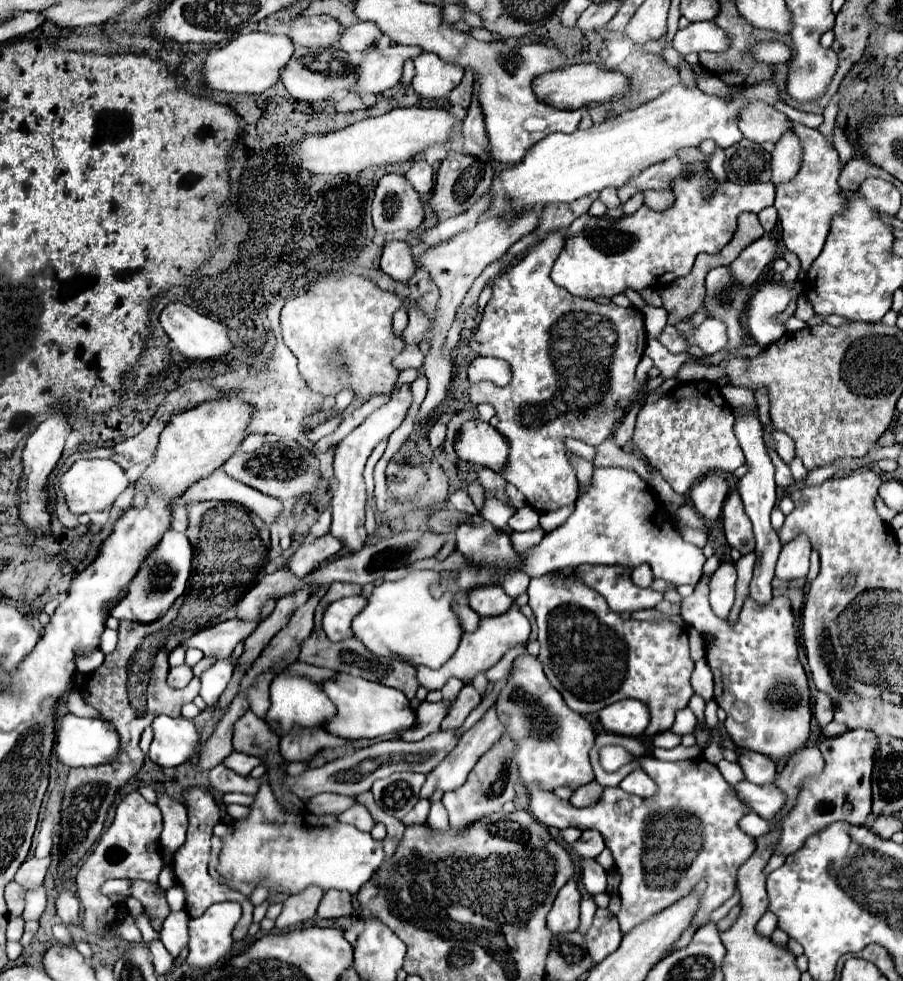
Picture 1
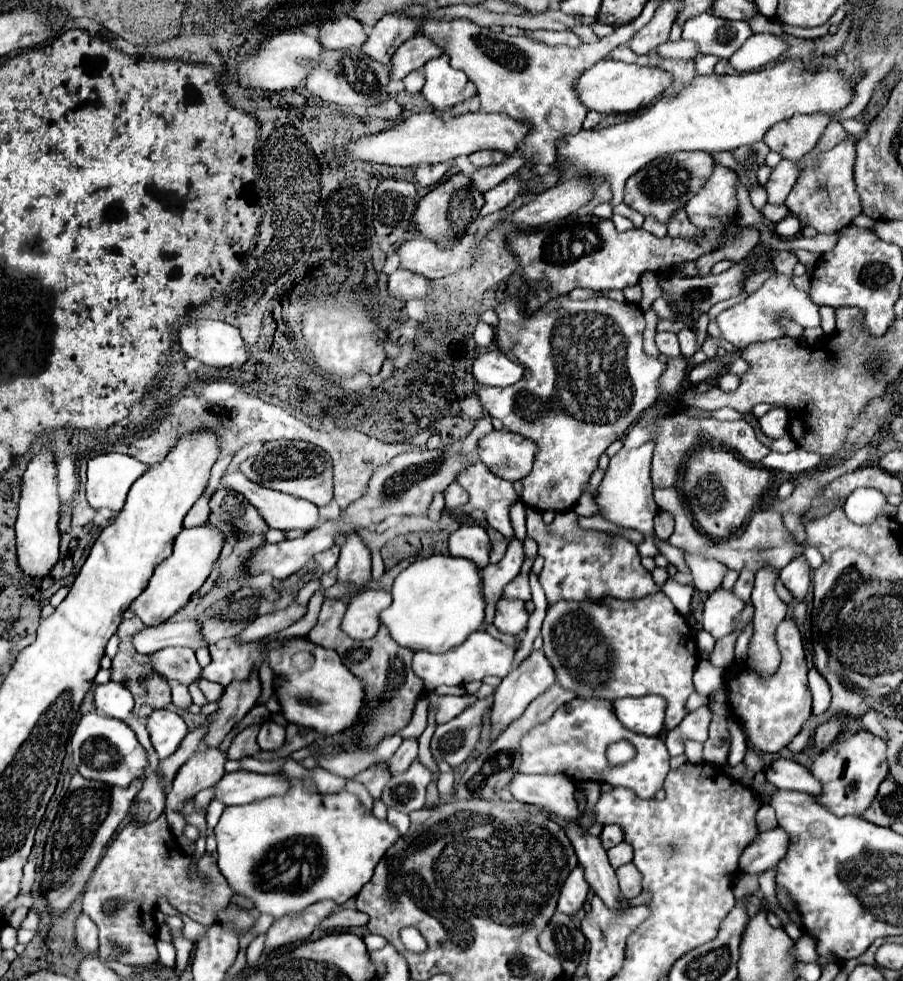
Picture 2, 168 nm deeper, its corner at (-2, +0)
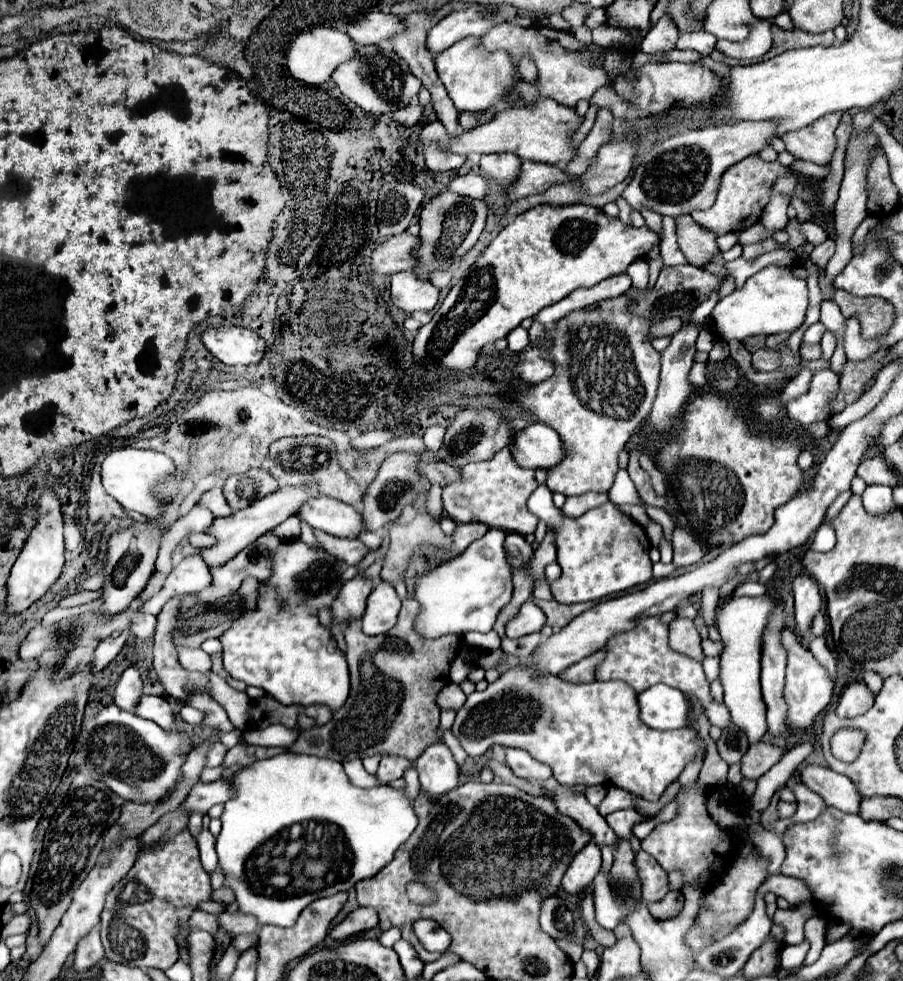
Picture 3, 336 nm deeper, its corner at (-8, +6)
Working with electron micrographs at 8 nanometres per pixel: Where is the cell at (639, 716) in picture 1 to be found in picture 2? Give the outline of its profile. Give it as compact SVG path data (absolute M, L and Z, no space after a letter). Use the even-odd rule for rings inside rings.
M661 696L619 698L613 704L615 714L625 728L645 736L659 736L663 732L665 700Z

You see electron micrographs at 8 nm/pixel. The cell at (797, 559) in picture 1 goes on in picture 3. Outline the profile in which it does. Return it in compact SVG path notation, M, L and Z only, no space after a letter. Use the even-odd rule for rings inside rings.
M799 574L793 580L793 596L795 596L795 622L797 632L803 636L809 632L813 616L821 608L821 594L817 582L809 574Z

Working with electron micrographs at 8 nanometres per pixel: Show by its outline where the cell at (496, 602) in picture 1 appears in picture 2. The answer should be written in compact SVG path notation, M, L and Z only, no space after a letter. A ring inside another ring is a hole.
M499 600L497 602L497 614L495 614L495 626L499 632L505 634L521 634L527 628L529 614L525 610L525 602L517 600Z

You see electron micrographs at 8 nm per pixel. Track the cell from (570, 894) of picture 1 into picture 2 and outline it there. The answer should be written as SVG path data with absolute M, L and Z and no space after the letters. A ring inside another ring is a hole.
M577 866L561 888L557 910L563 914L569 914L569 916L575 914L583 906L587 894L589 894L589 884L585 882L585 874L583 874L581 866Z

